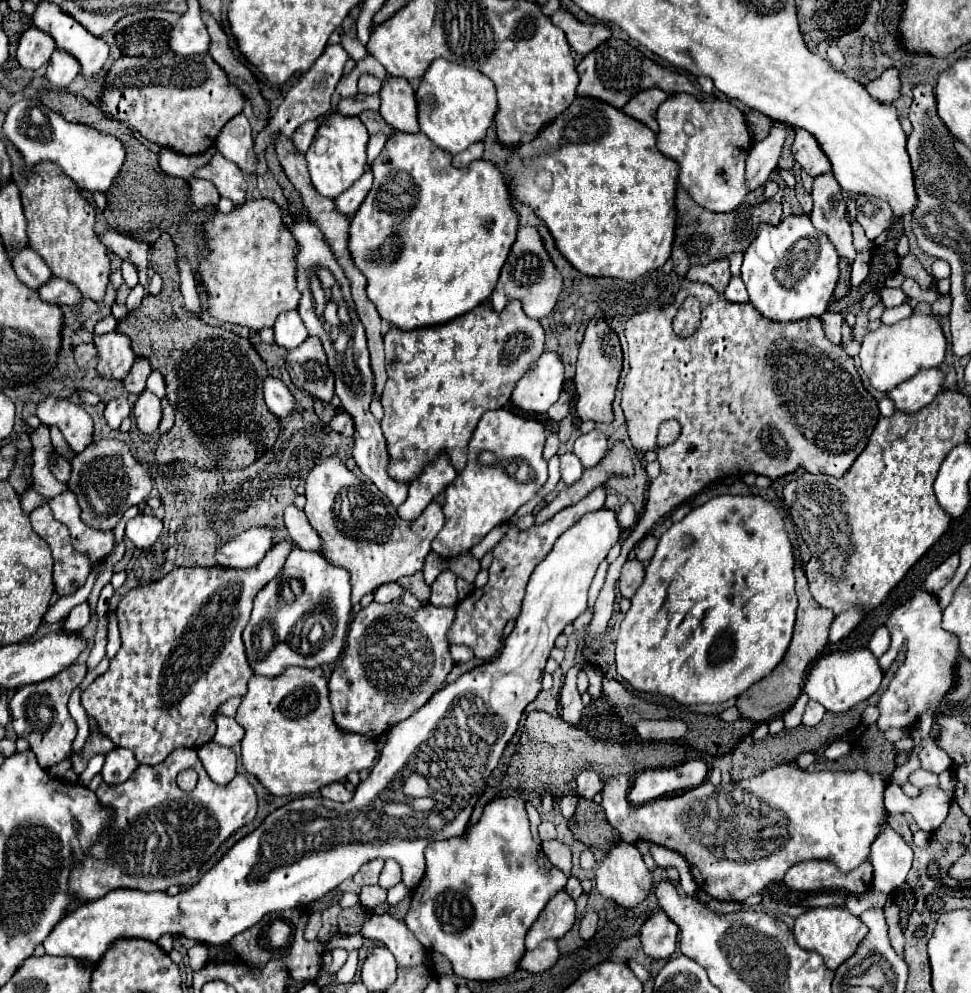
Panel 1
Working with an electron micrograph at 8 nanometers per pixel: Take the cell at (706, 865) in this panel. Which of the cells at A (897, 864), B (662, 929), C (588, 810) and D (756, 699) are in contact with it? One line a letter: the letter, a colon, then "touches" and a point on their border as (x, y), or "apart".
A: touches (875, 840)
B: apart
C: touches (607, 820)
D: apart

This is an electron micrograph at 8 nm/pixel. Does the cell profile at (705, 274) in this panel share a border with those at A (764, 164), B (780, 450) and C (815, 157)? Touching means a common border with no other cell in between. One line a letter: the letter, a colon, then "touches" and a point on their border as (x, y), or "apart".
A: apart
B: touches (705, 283)
C: apart

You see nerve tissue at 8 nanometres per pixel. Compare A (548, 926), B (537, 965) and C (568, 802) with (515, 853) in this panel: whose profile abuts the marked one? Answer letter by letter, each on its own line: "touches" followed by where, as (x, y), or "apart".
A: touches (538, 916)
B: touches (520, 959)
C: apart

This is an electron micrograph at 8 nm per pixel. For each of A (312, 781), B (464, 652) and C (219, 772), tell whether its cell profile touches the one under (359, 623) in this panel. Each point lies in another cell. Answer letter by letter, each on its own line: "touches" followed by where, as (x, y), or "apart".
A: touches (335, 722)
B: touches (451, 654)
C: apart

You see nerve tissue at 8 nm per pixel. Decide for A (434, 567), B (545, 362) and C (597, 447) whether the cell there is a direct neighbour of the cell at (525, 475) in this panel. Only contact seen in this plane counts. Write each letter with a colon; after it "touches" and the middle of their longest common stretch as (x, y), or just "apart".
A: touches (439, 555)
B: touches (527, 414)
C: apart

